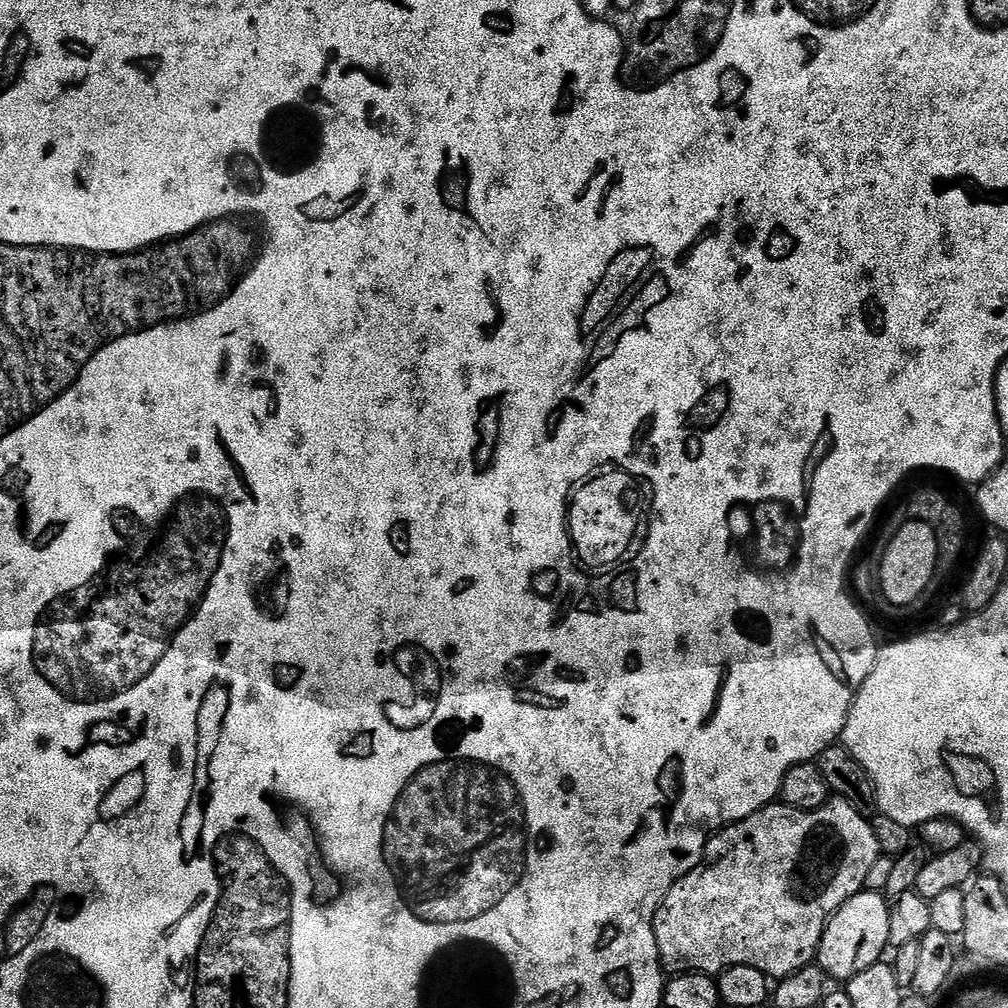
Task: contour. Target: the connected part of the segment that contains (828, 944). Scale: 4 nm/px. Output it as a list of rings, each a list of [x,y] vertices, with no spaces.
[[[867,890],[852,896],[828,920],[824,933],[820,938],[818,963],[820,969],[829,977],[840,982],[854,978],[854,974],[862,974],[870,966],[881,963],[884,951],[890,945],[890,904],[879,892]]]

